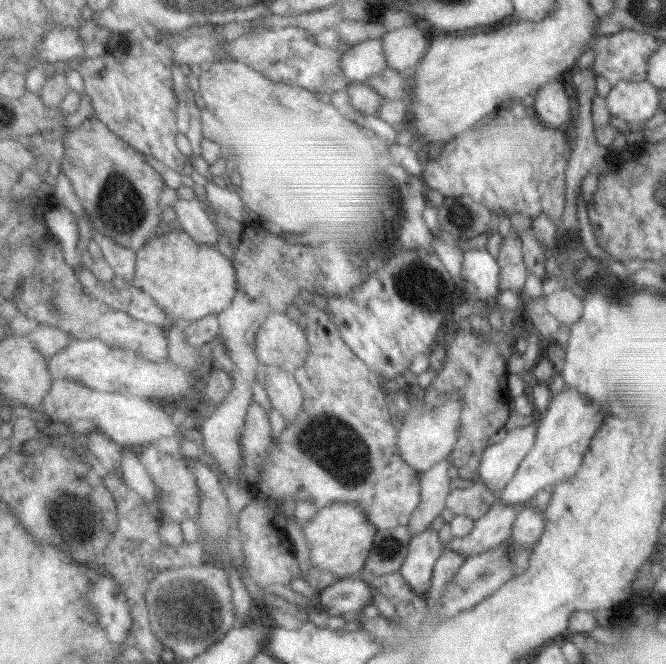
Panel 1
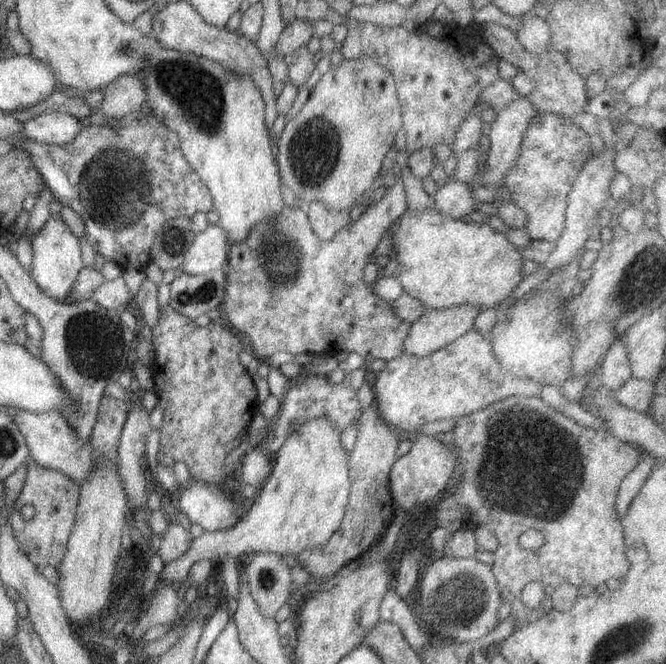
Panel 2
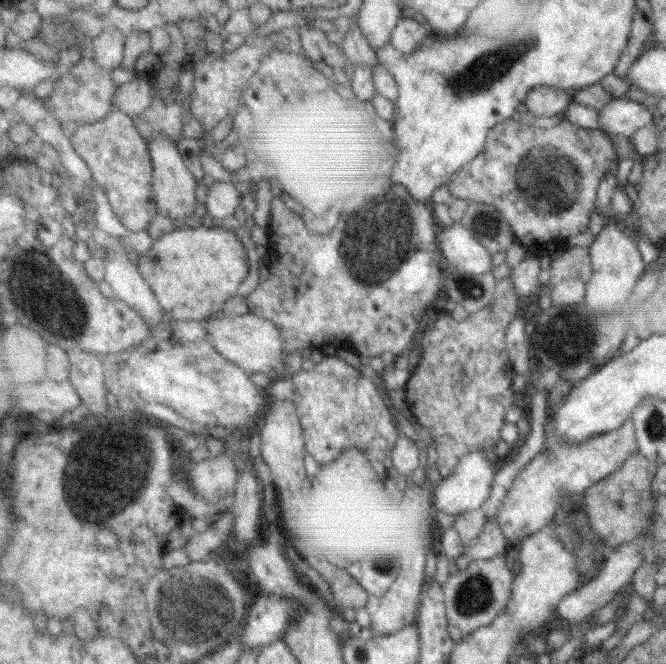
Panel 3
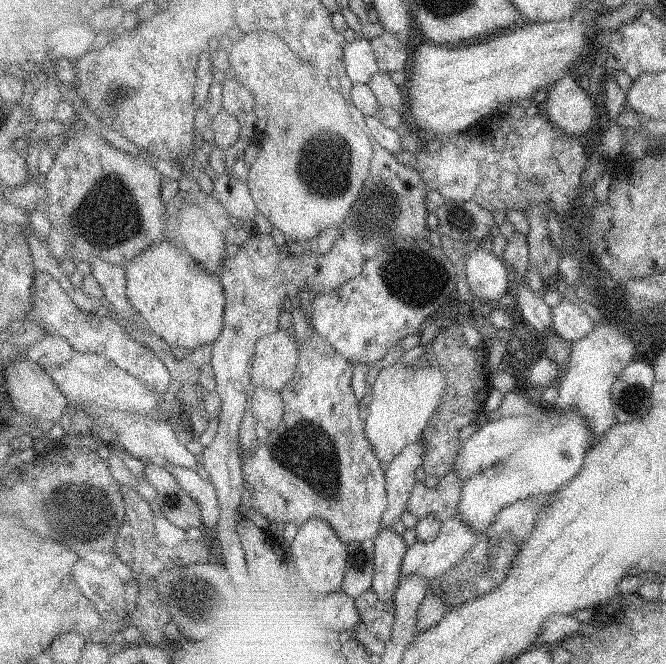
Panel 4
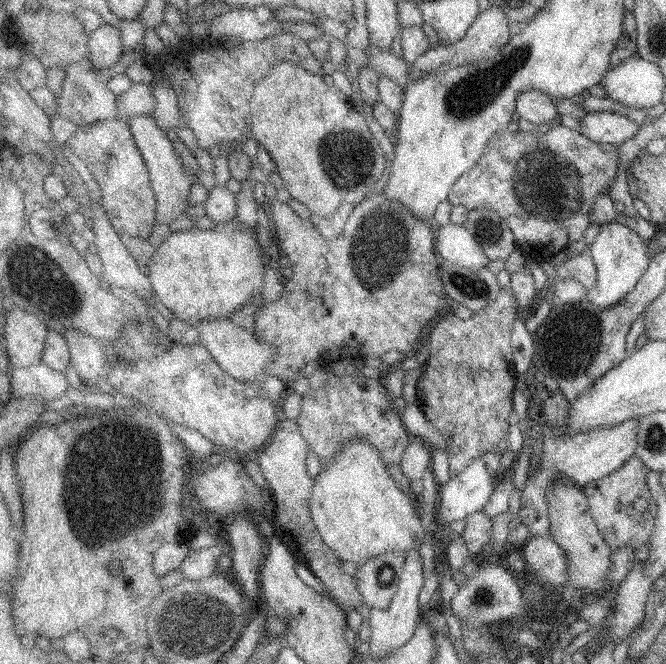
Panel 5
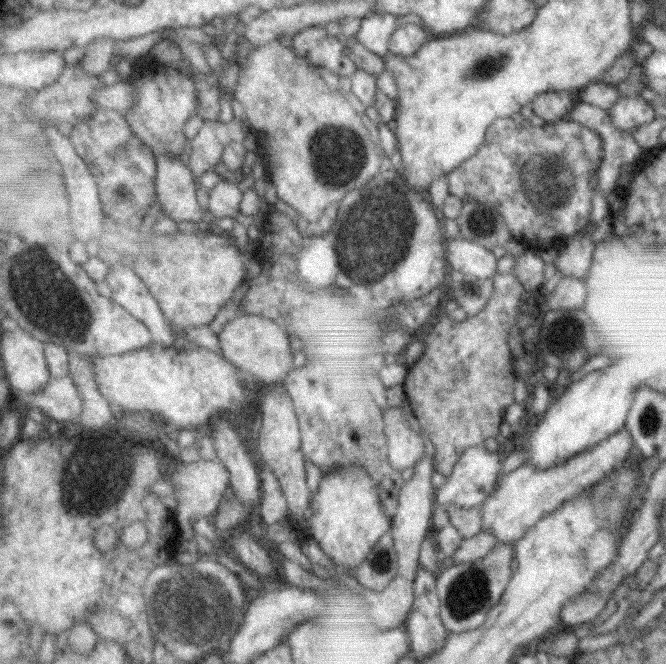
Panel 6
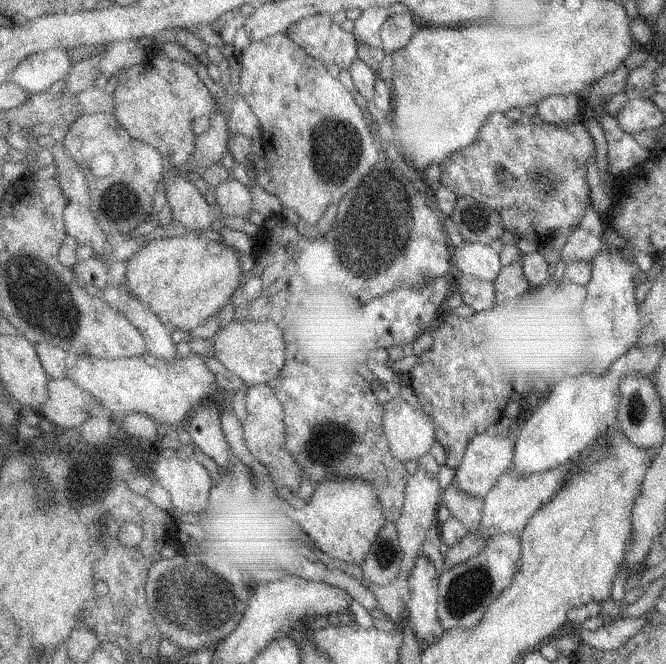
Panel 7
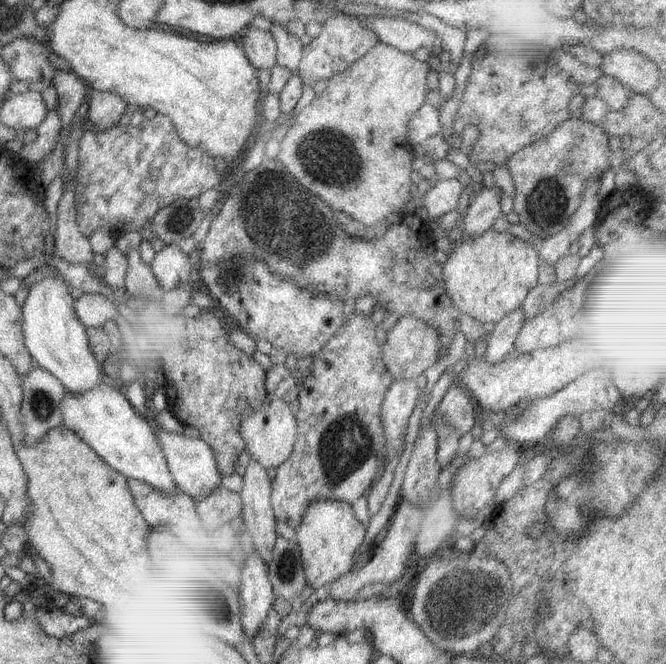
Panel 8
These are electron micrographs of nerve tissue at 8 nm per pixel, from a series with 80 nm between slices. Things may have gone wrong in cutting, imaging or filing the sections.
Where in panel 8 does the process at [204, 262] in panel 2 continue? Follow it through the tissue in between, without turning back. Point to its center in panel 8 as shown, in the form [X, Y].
[169, 266]

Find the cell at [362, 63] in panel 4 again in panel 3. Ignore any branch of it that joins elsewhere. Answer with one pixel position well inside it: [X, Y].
[379, 16]

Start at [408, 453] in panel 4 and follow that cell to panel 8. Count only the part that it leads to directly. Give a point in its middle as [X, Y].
[254, 490]

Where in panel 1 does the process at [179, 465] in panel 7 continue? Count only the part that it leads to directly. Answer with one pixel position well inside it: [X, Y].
[179, 495]

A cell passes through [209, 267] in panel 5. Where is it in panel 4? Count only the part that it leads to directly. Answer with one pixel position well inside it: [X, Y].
[182, 304]

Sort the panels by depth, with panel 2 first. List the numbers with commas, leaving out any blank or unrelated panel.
2, 5, 3, 6, 7, 8, 1, 4

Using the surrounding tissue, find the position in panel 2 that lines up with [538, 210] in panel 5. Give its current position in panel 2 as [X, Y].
[130, 215]

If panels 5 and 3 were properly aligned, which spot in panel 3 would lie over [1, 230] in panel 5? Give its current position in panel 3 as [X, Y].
[5, 235]

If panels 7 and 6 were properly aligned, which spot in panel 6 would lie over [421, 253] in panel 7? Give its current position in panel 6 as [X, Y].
[419, 257]

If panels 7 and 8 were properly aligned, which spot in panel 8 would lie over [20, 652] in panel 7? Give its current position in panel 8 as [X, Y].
[641, 642]

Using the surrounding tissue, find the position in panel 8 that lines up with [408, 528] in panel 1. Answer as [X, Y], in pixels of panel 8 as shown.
[274, 539]

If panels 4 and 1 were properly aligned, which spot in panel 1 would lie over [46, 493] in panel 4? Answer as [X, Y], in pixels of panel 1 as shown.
[33, 495]

